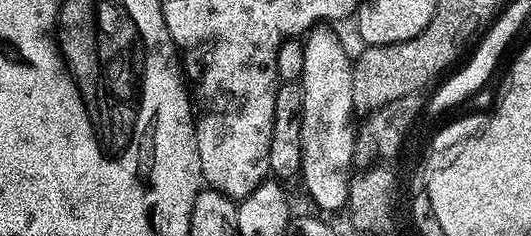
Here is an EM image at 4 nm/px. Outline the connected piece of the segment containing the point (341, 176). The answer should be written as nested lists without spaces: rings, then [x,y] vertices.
[[[317,23],[308,30],[306,36],[302,41],[302,56],[300,58],[300,80],[298,82],[300,90],[304,92],[304,106],[300,112],[302,119],[302,131],[300,138],[302,139],[302,163],[300,164],[299,176],[304,177],[304,189],[312,196],[312,201],[320,209],[340,209],[343,210],[348,203],[348,182],[350,174],[353,172],[354,166],[352,164],[352,152],[354,151],[354,143],[356,142],[356,135],[354,132],[354,125],[351,125],[352,117],[354,118],[354,110],[352,108],[352,66],[354,64],[353,58],[348,58],[348,53],[344,50],[344,45],[340,42],[340,37],[332,29],[327,29],[327,24]]]

